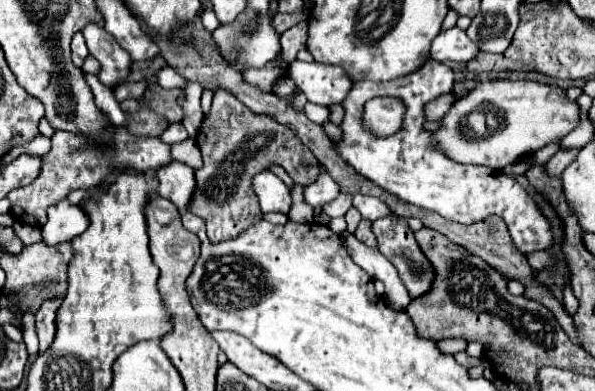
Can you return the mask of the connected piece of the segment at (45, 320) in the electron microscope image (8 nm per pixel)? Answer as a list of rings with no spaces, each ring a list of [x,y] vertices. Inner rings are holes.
[[[59,297],[59,299],[47,299],[41,307],[39,307],[39,311],[35,313],[35,317],[37,317],[37,335],[39,335],[39,351],[41,353],[45,353],[47,351],[47,347],[53,343],[53,337],[55,337],[55,313],[57,313],[57,309],[59,309],[59,305],[61,305],[61,301],[63,301],[63,297]]]

